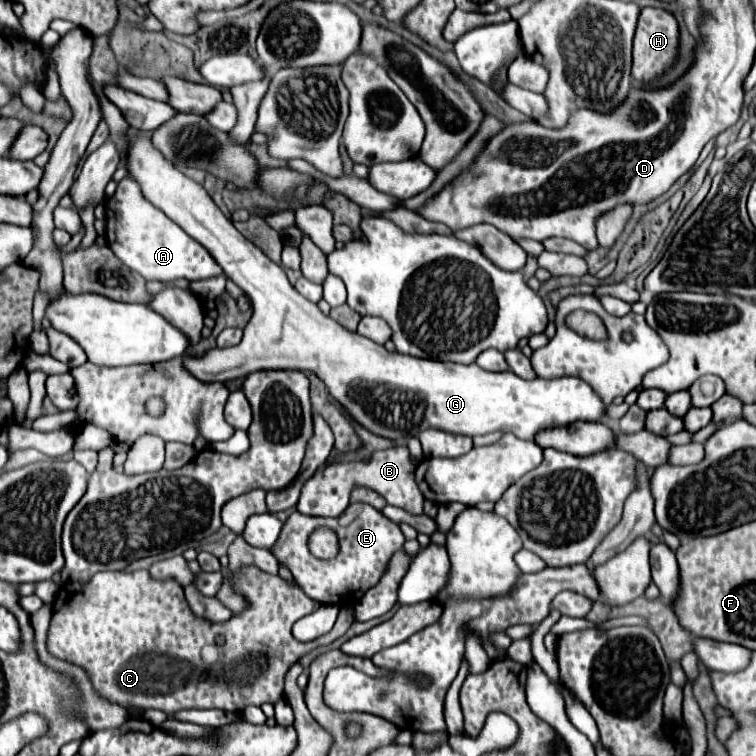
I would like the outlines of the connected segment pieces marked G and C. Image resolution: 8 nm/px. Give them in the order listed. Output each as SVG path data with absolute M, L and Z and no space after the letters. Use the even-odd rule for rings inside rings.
M138 138L128 152L128 170L130 176L142 186L144 196L160 208L168 218L172 218L178 226L184 228L194 240L208 248L214 260L222 266L224 274L244 290L244 294L252 302L252 318L244 328L244 338L238 346L232 348L212 348L204 356L182 356L182 366L202 382L224 382L232 378L244 378L256 370L312 370L318 378L324 380L328 392L348 410L348 414L360 422L364 428L378 436L386 436L404 444L410 436L418 436L426 428L444 428L452 434L478 436L494 430L512 432L522 440L534 440L534 436L546 428L560 428L574 422L600 422L606 416L606 404L598 394L588 386L588 382L576 376L562 378L534 378L522 380L514 372L488 372L476 364L454 364L454 362L438 362L414 358L398 352L388 352L384 346L360 336L358 332L348 332L330 316L324 316L318 306L296 292L296 288L288 282L282 266L274 264L258 246L246 240L234 224L220 212L208 192L194 180L186 178L180 170L176 170L154 146L148 138Z
M242 568L232 582L234 588L250 602L250 608L234 614L234 618L224 624L210 624L194 618L186 604L182 586L176 580L156 580L148 570L98 572L88 584L68 582L58 590L60 594L54 602L48 650L58 658L84 666L90 672L94 688L124 708L134 706L142 712L158 708L168 716L174 716L174 712L184 709L218 709L242 714L250 704L274 704L284 696L284 676L290 670L290 664L298 662L310 650L322 644L332 644L340 638L354 622L354 608L340 608L334 632L314 642L298 642L292 636L292 626L296 620L314 610L314 600L308 598L296 582L290 584L280 576L260 572L258 568ZM204 646L218 648L214 662L204 658Z

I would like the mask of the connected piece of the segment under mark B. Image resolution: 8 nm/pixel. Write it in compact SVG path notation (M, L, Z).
M394 446L390 450L374 452L374 456L366 462L330 464L324 470L316 472L306 482L296 508L298 508L298 512L302 512L306 516L332 516L332 518L340 516L348 508L348 498L350 498L352 488L360 484L360 486L378 490L378 494L382 494L388 504L420 516L424 512L424 498L414 482L414 464L408 458L410 458L410 452L406 446Z

